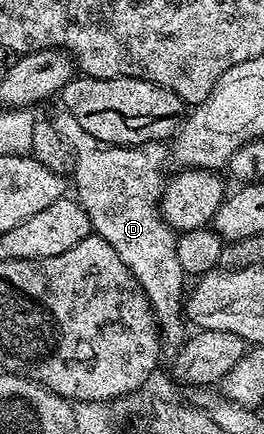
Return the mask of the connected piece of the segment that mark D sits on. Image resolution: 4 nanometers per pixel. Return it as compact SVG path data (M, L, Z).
M60 111L58 113L59 114L57 116L53 116L52 122L54 123L56 130L58 130L58 133L61 133L62 137L66 138L66 141L70 142L70 145L74 149L75 153L75 169L72 172L72 178L74 178L77 187L77 193L75 192L77 202L82 204L83 208L86 209L87 216L90 217L93 232L106 240L110 247L114 249L115 253L118 254L118 257L122 258L122 263L126 265L132 273L134 273L135 279L138 281L141 289L143 289L143 291L146 293L147 299L151 303L152 311L155 313L156 325L160 333L161 352L165 358L175 358L175 355L181 349L181 345L183 345L187 339L188 329L186 329L184 325L184 323L186 324L186 319L184 316L184 296L186 293L186 287L184 291L184 282L186 282L186 276L184 274L184 270L182 269L182 265L179 264L178 260L176 239L177 232L172 230L172 227L165 222L163 212L159 207L161 201L163 200L164 188L168 179L168 174L166 175L166 165L168 163L168 159L170 163L169 148L167 151L167 144L161 140L137 144L136 146L104 142L99 140L98 137L93 137L90 133L86 132L86 129L82 128L82 125L75 120L72 114L65 111Z

